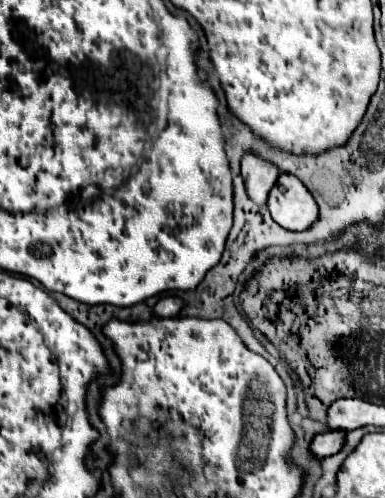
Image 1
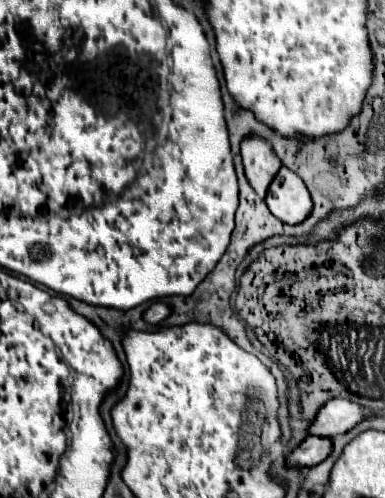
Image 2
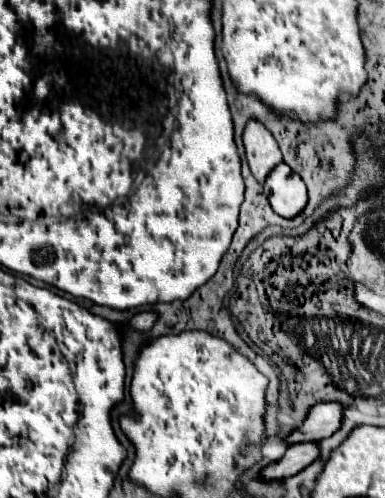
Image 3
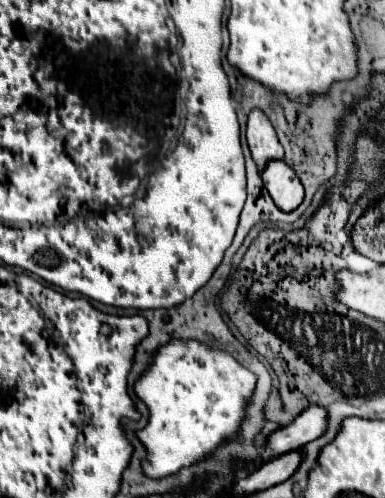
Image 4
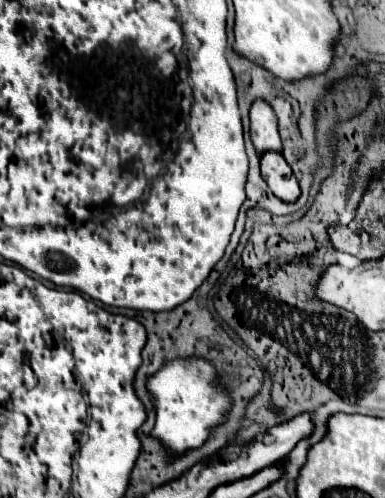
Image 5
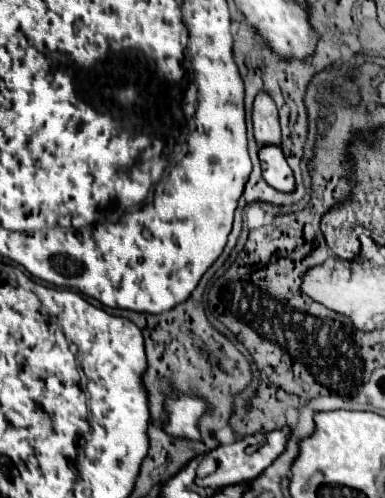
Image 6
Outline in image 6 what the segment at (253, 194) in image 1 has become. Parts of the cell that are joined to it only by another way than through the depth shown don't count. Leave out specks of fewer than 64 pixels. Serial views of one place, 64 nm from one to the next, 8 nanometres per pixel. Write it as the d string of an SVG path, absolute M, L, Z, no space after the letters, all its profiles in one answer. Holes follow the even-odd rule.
M260 92L254 100L254 138L258 146L280 144L280 124L278 124L278 108L268 92Z

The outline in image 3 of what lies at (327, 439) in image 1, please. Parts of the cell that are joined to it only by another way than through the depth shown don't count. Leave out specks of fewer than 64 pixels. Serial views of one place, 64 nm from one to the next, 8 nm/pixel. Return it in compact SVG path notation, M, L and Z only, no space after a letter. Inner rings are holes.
M314 442L294 444L286 450L286 454L278 462L272 462L262 470L262 480L270 482L270 480L284 480L288 476L294 476L304 466L308 466L316 456L318 456L318 448Z

